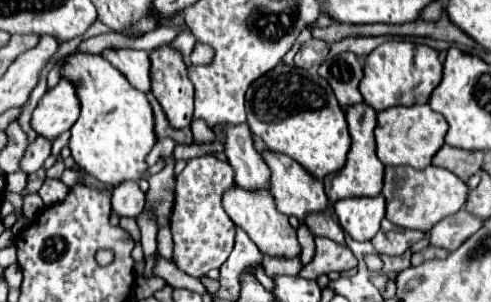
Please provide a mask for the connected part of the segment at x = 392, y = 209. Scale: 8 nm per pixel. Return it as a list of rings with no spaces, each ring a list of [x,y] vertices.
[[[429,165],[423,171],[411,167],[387,167],[383,197],[387,199],[387,219],[399,227],[411,227],[417,231],[429,231],[439,219],[455,215],[467,201],[469,187],[455,173],[443,167]]]

